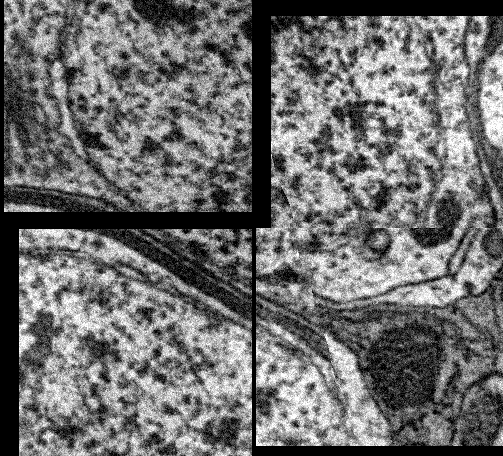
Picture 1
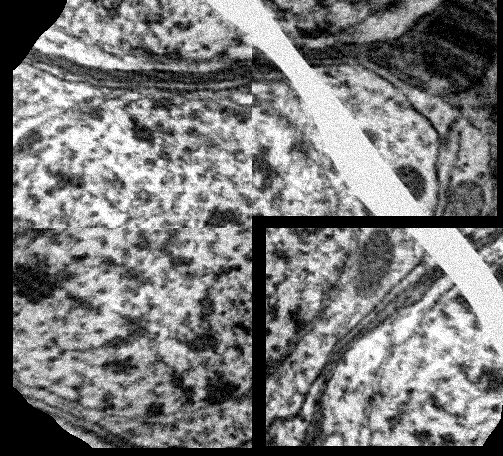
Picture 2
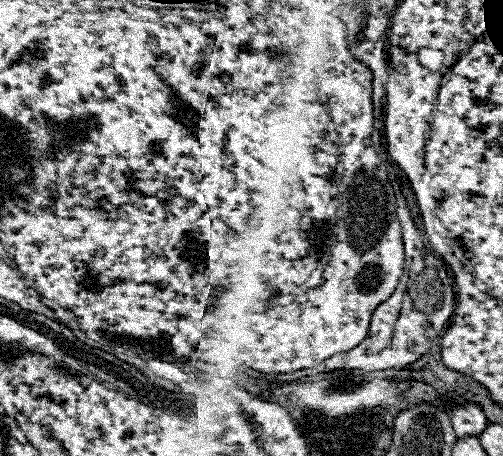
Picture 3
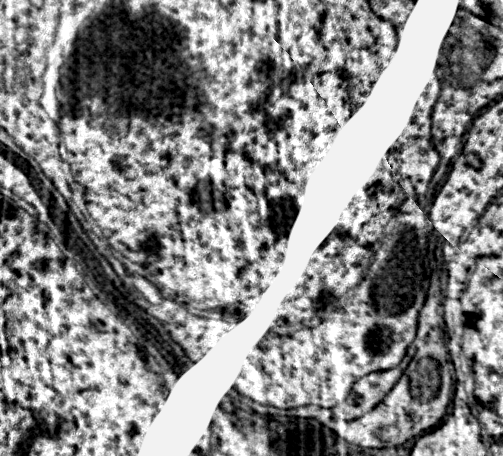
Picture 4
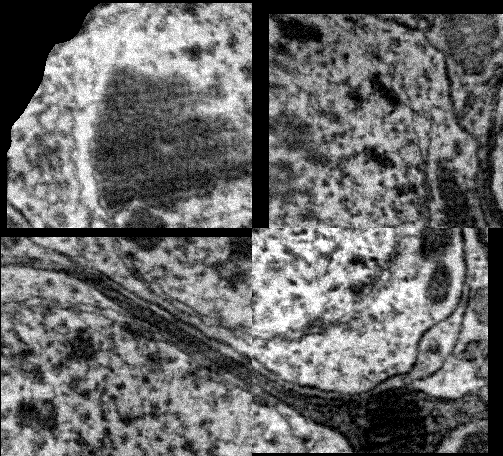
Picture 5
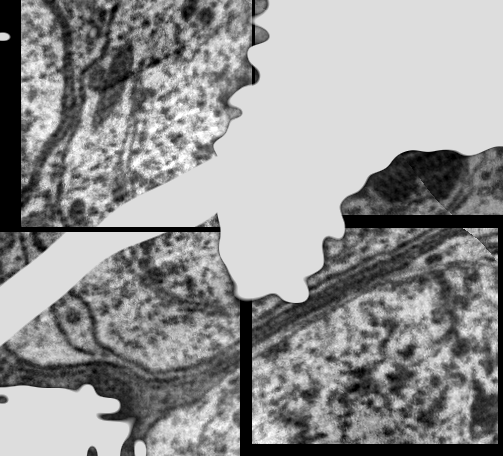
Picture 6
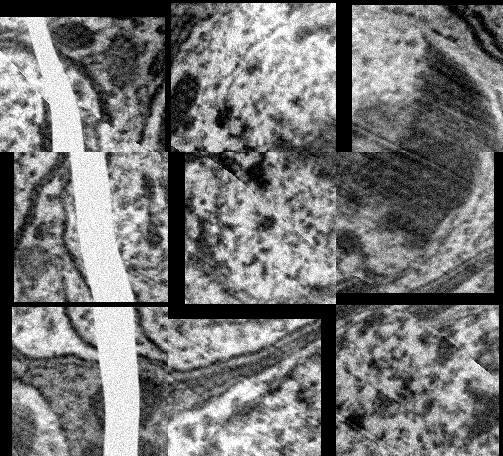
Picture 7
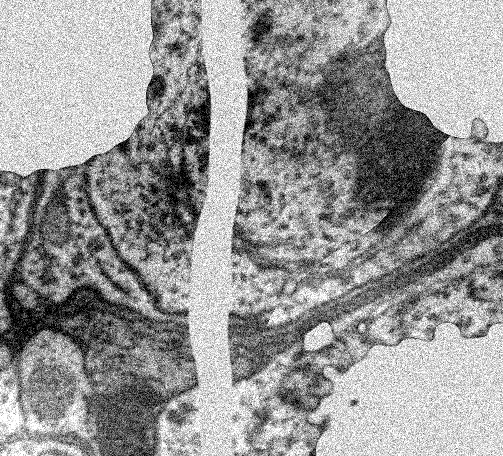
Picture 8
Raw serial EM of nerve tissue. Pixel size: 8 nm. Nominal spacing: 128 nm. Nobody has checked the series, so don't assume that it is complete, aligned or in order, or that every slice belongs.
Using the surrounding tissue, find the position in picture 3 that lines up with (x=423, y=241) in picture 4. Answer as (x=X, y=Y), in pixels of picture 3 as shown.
(x=370, y=152)

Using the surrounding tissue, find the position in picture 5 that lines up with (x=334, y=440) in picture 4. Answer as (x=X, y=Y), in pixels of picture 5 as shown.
(x=424, y=408)

